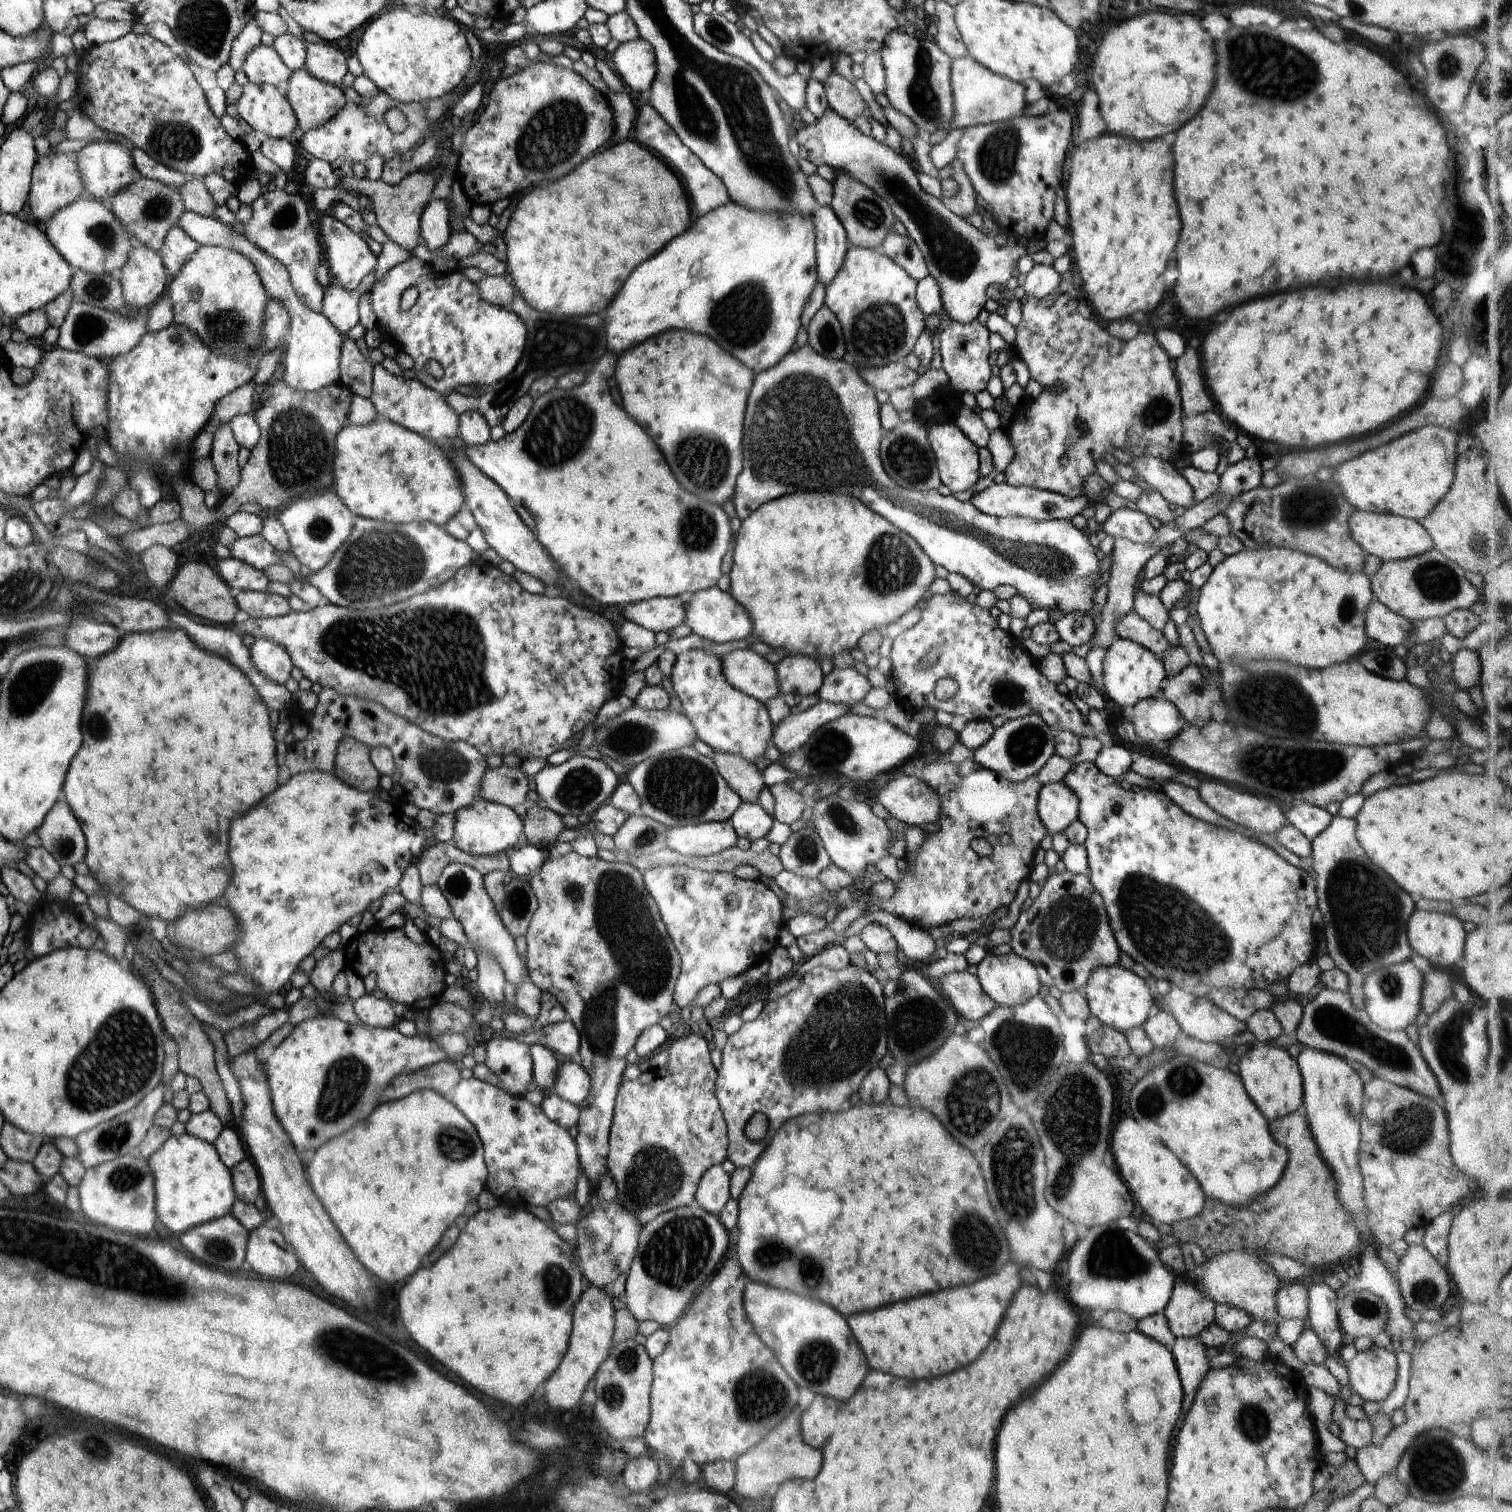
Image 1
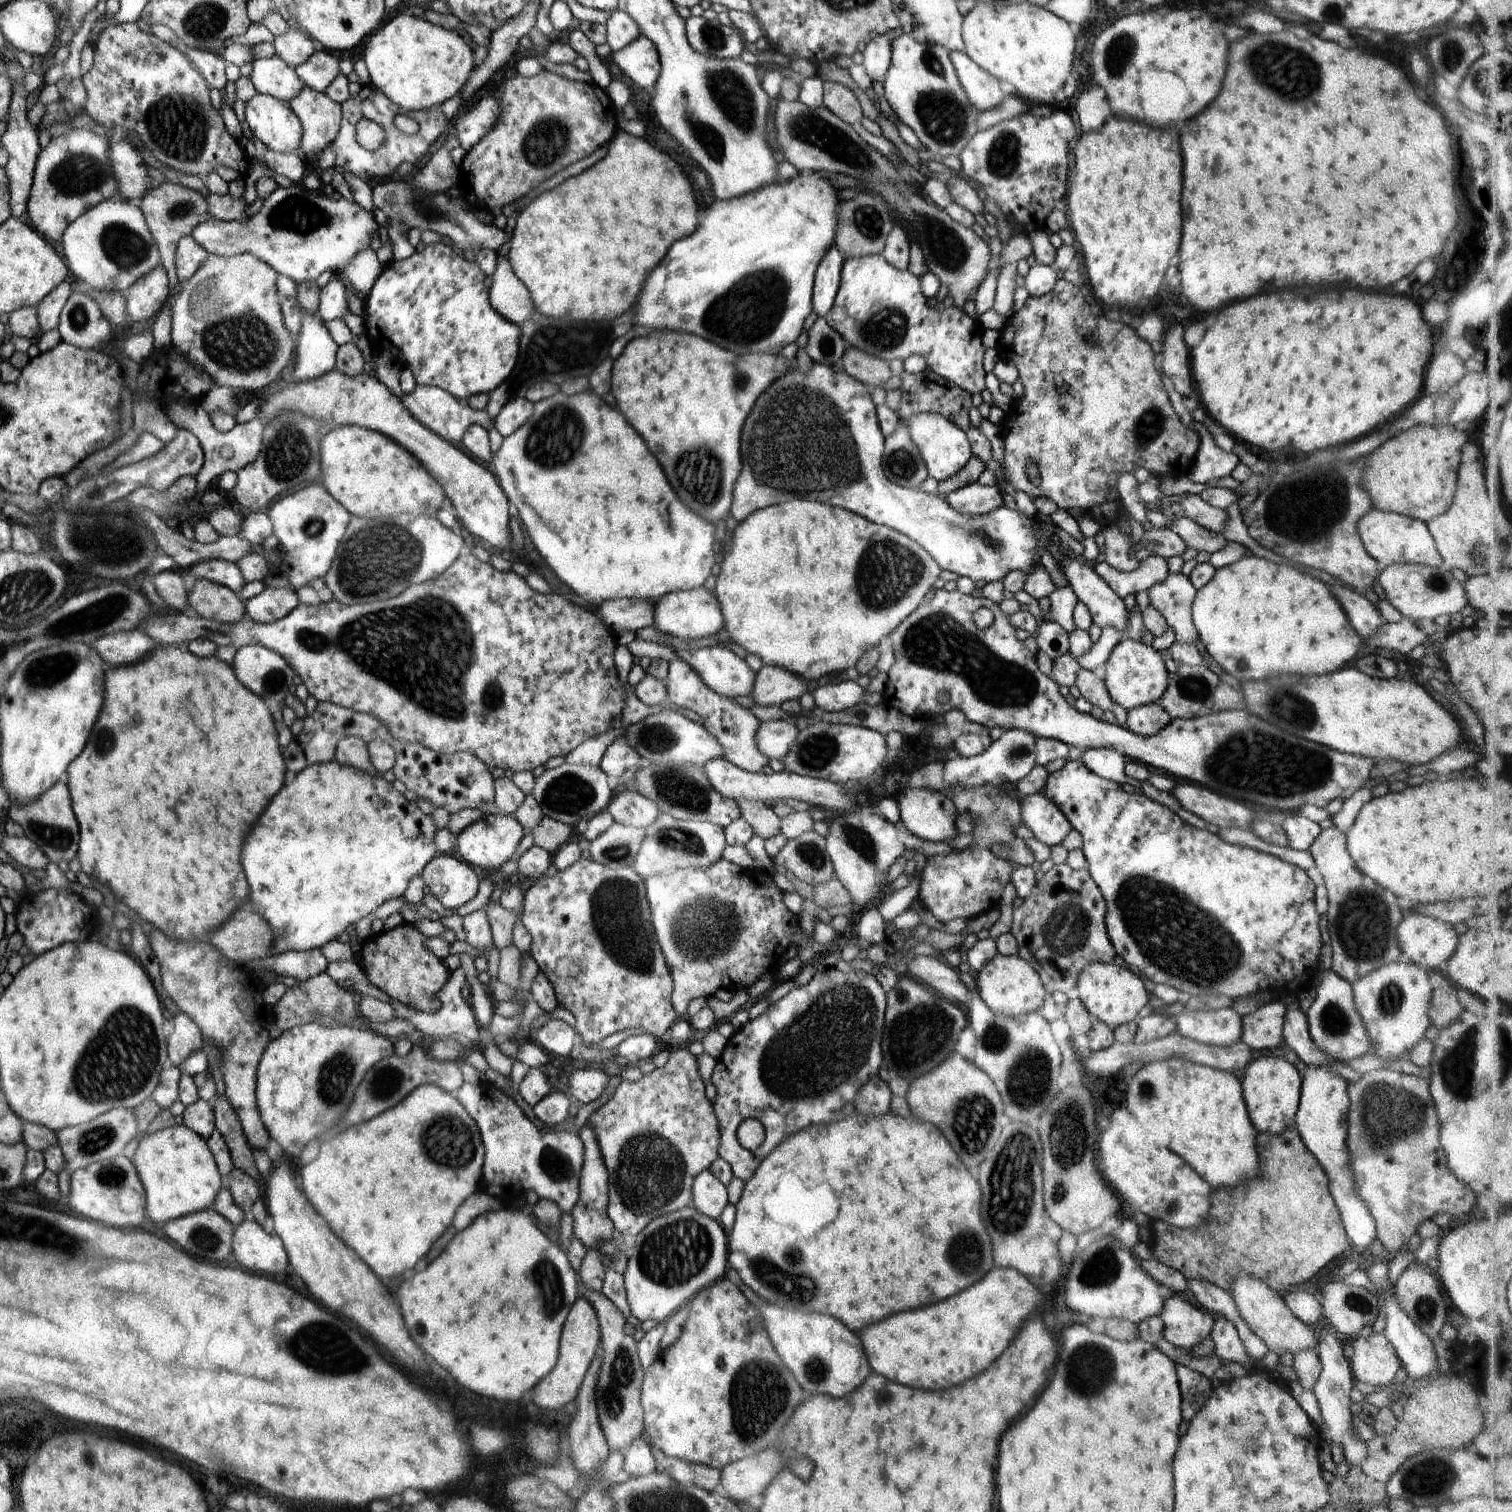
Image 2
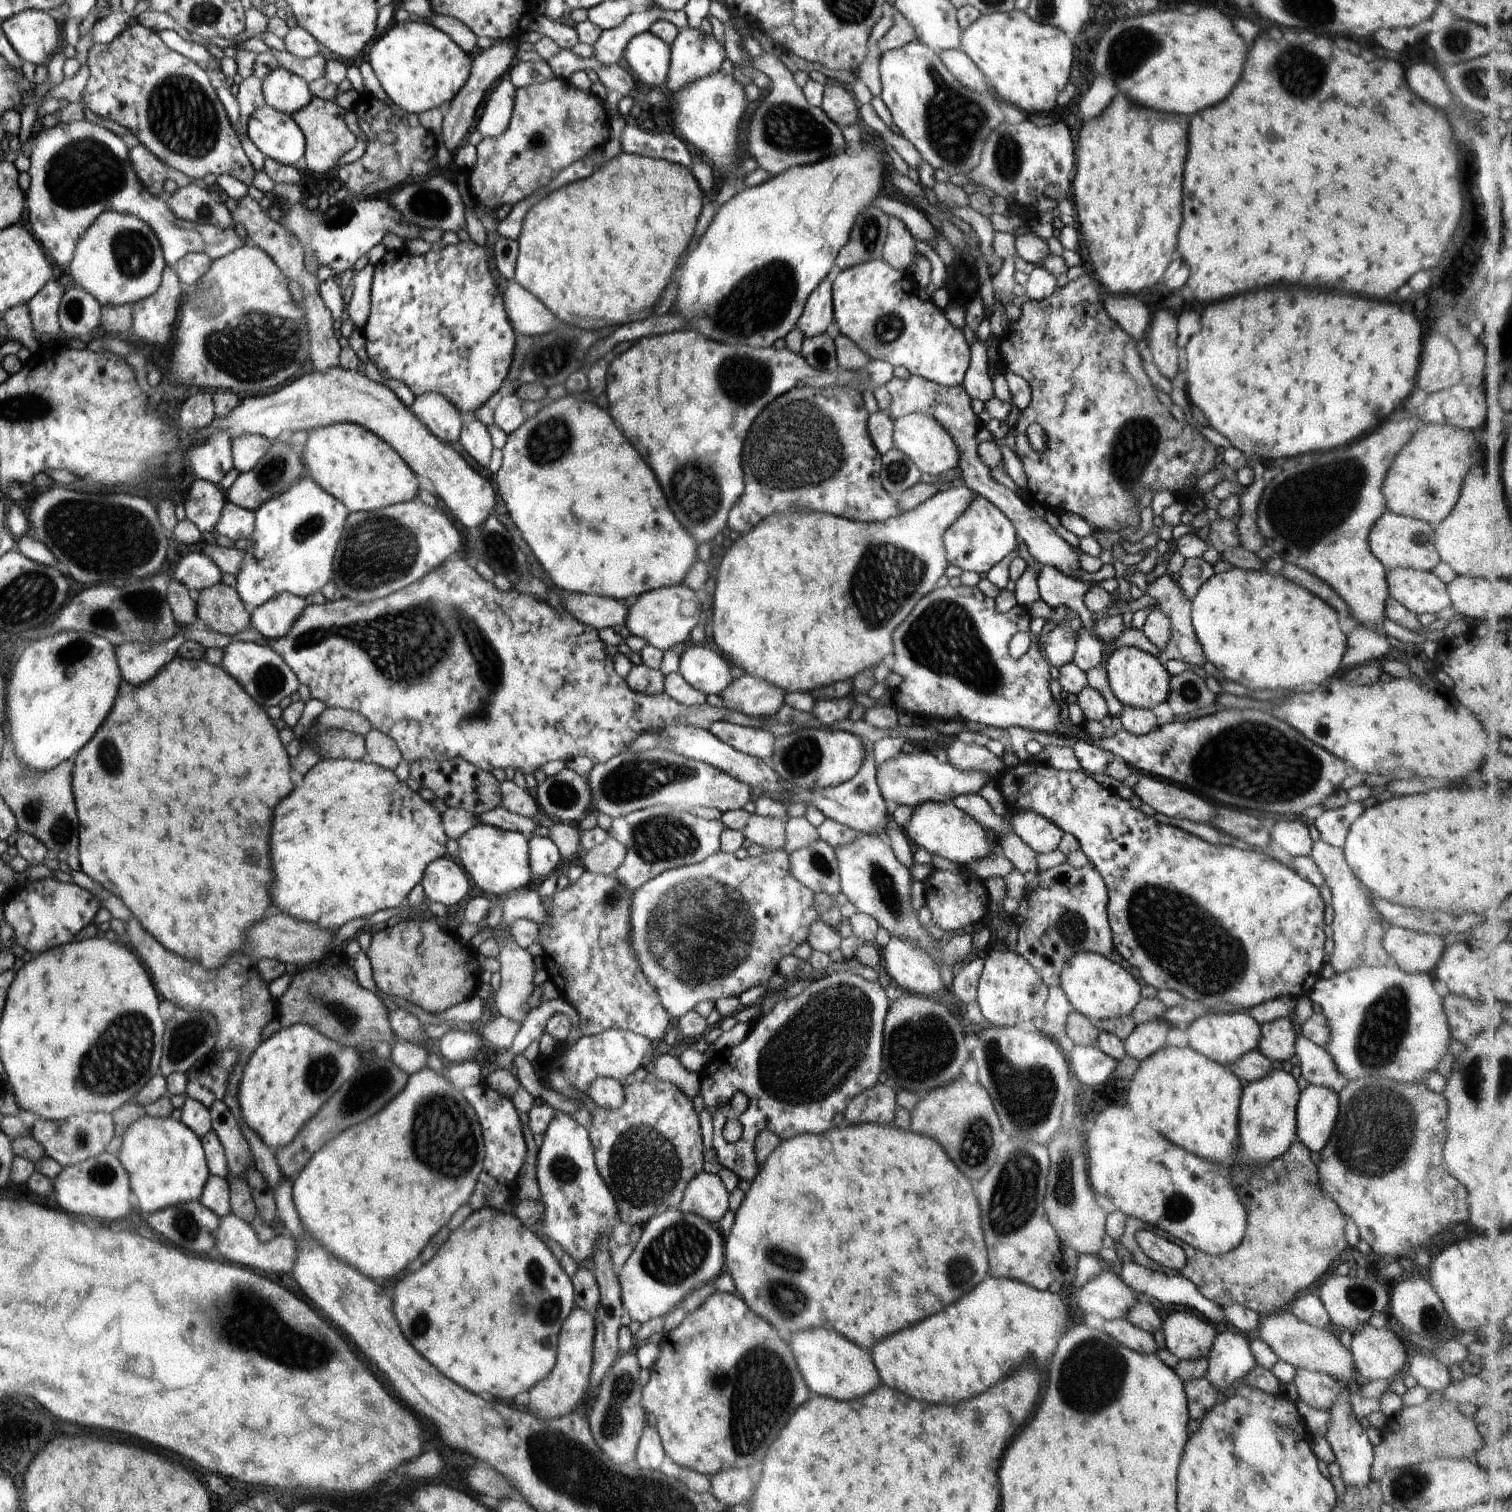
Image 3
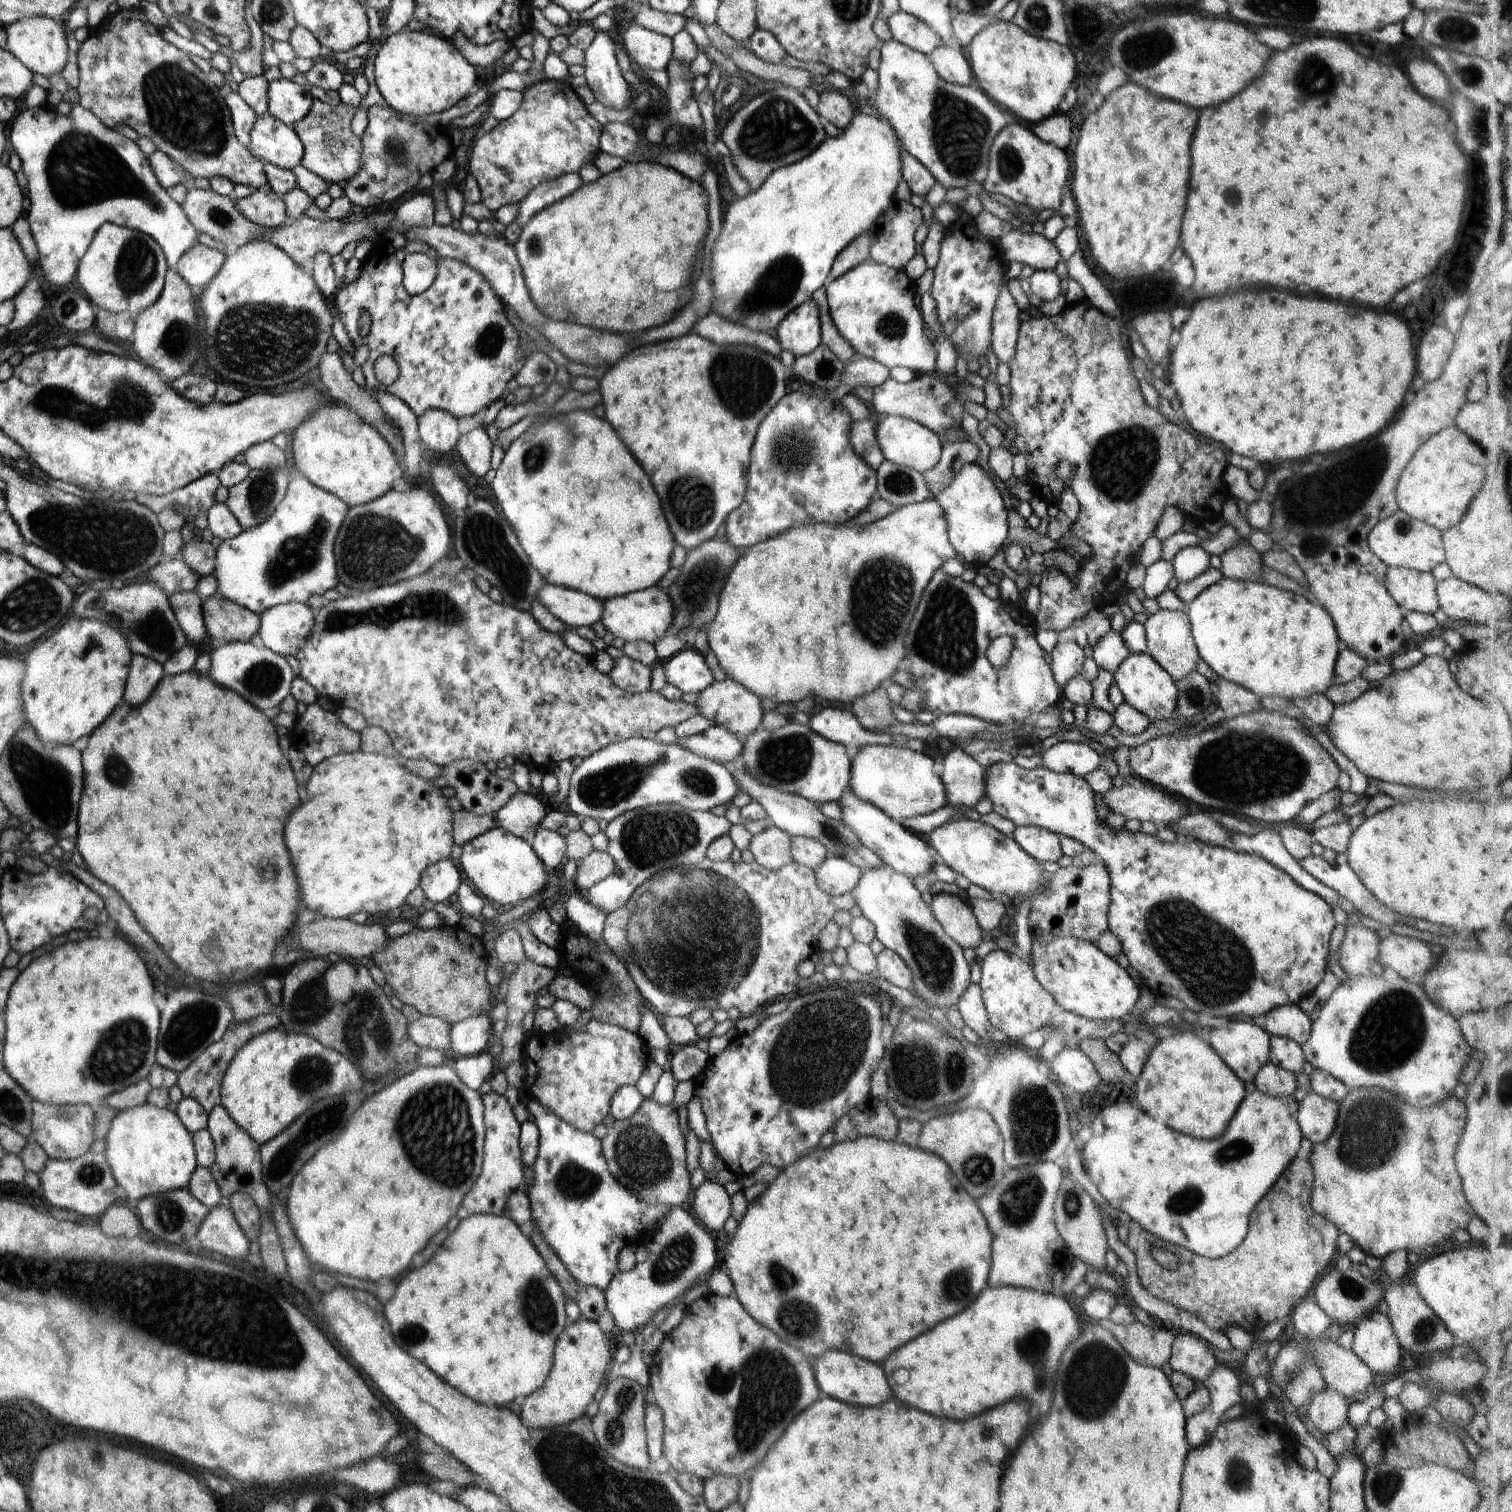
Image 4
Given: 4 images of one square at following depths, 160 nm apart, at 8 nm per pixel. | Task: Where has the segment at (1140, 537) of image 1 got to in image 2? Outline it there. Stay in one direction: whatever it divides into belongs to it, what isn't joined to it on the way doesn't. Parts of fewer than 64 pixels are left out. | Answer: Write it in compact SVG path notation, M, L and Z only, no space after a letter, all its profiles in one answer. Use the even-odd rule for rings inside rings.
M1150 529L1145 531L1142 548L1150 550L1154 555L1162 556L1166 560L1171 556L1180 556L1186 552L1187 544L1172 529Z

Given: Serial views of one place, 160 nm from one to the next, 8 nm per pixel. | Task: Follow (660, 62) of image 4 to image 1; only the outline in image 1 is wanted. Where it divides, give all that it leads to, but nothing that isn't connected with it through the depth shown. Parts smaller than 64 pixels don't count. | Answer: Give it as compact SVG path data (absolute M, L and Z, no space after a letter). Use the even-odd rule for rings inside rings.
M639 37L620 44L613 55L616 72L621 80L633 91L650 91L657 69L654 50L646 40Z

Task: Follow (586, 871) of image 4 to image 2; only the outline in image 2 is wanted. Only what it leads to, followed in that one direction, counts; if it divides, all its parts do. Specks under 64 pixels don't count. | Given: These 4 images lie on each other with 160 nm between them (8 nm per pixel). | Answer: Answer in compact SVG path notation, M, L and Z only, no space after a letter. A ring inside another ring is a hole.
M614 823L586 846L593 861L611 869L623 869L633 863L644 837L641 827Z

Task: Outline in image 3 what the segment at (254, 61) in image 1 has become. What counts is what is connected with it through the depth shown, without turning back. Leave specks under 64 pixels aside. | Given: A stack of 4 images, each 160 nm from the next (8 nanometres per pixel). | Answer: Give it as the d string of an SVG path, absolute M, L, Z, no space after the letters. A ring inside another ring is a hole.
M280 67L262 79L265 104L290 115L311 103L308 83L297 74Z

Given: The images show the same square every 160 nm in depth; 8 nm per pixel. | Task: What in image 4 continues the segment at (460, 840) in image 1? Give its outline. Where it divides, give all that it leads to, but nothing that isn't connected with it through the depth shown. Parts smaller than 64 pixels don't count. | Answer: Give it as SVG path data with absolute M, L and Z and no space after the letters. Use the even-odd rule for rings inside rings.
M495 827L466 842L462 846L459 861L468 880L476 886L478 894L501 910L513 908L522 900L541 893L548 882L547 869L538 860L532 846L502 828Z

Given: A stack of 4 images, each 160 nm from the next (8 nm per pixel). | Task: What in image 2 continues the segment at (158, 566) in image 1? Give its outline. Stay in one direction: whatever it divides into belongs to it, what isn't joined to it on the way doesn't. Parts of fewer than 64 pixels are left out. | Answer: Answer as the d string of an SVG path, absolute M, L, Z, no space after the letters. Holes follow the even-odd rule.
M172 570L163 571L157 574L151 582L154 584L155 590L160 595L160 598L172 610L189 612L187 601L189 584L184 574Z

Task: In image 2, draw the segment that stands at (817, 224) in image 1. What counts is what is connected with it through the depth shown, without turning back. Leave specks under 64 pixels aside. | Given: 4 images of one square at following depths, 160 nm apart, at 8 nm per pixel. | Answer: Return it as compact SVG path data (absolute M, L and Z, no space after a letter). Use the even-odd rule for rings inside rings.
M832 246L815 270L811 301L812 308L818 318L824 318L834 304L841 279L841 268L845 259L843 254L835 246Z

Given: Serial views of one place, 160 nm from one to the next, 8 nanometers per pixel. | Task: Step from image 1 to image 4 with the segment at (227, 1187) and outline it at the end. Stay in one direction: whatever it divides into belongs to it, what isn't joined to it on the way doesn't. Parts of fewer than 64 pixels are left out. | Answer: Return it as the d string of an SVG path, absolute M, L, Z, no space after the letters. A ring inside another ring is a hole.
M143 1103L117 1112L105 1137L103 1156L117 1185L126 1191L129 1198L140 1201L160 1192L187 1189L197 1168L191 1136L174 1112Z

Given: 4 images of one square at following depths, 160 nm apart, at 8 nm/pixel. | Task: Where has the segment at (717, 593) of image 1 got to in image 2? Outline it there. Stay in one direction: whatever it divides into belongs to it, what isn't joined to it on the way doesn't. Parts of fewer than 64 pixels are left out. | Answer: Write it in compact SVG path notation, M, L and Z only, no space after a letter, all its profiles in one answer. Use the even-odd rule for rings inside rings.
M703 586L689 591L676 591L659 597L653 606L653 626L658 632L696 640L716 634L724 626L723 616L715 594Z

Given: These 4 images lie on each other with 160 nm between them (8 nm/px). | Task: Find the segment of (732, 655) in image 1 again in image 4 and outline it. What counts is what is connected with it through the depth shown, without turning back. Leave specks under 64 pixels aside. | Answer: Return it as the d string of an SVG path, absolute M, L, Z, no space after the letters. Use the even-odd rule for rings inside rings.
M692 646L684 648L667 660L666 682L674 684L683 694L700 694L716 682L705 657Z

